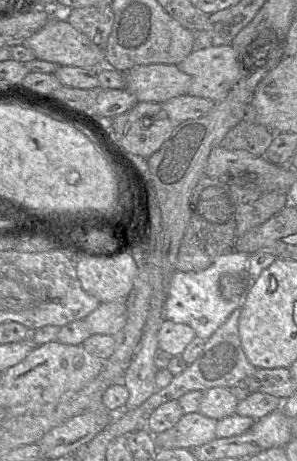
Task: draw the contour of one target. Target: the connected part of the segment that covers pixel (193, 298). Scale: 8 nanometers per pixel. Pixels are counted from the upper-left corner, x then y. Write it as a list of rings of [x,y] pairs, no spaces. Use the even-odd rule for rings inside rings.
[[[229,250],[219,256],[207,269],[199,272],[175,271],[171,277],[167,298],[164,303],[163,317],[175,323],[189,325],[195,331],[196,337],[208,340],[212,334],[226,321],[243,301],[256,280],[247,275],[250,254]],[[225,273],[246,274],[246,287],[238,300],[226,300],[219,291],[219,279]]]

